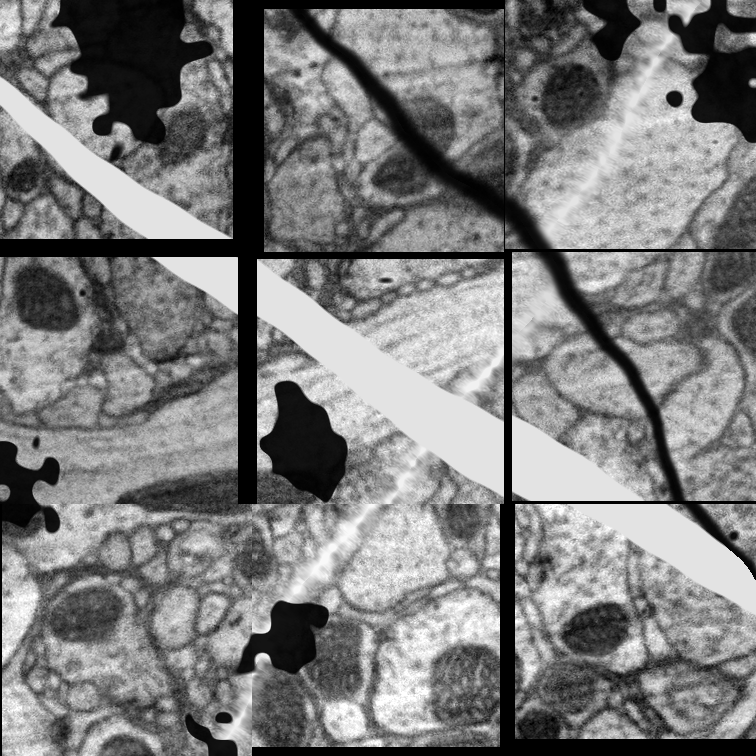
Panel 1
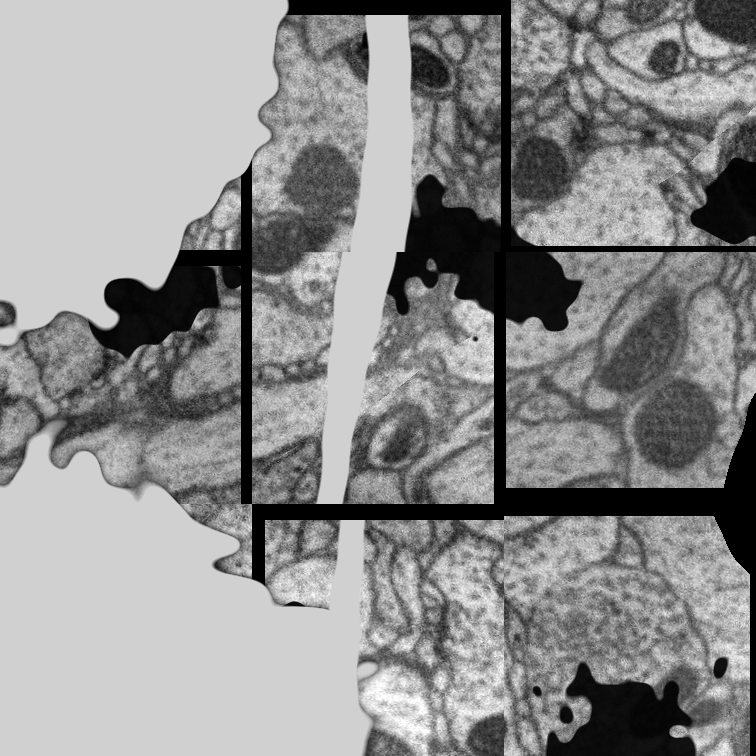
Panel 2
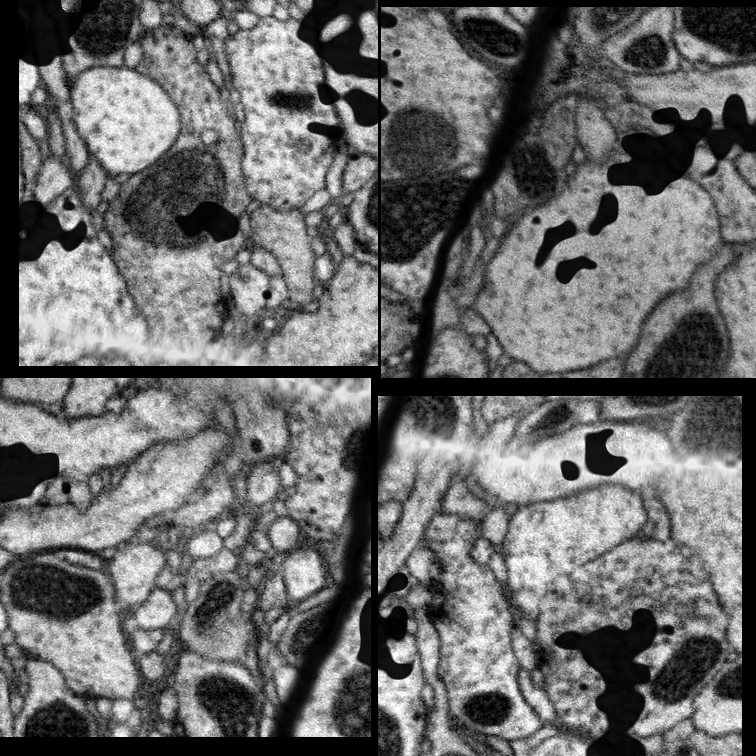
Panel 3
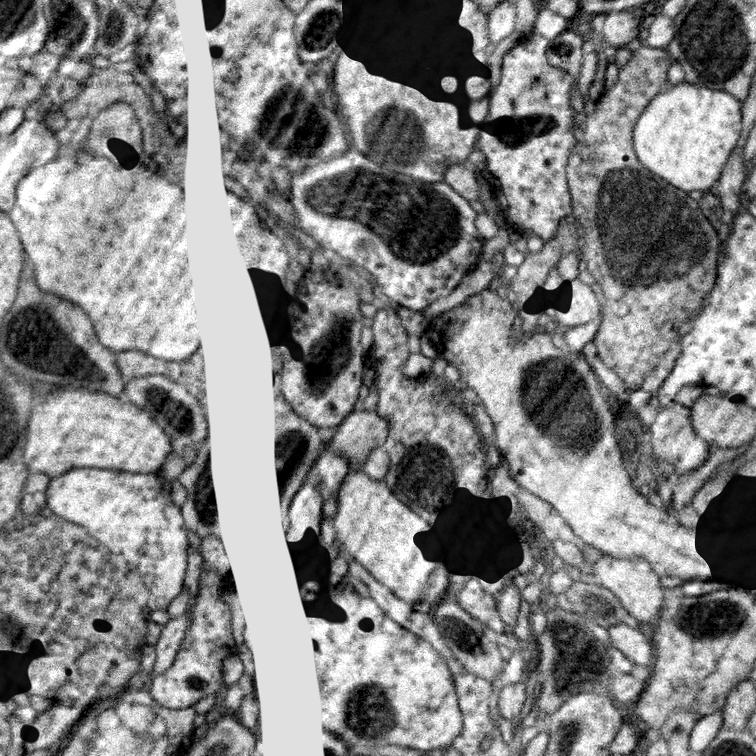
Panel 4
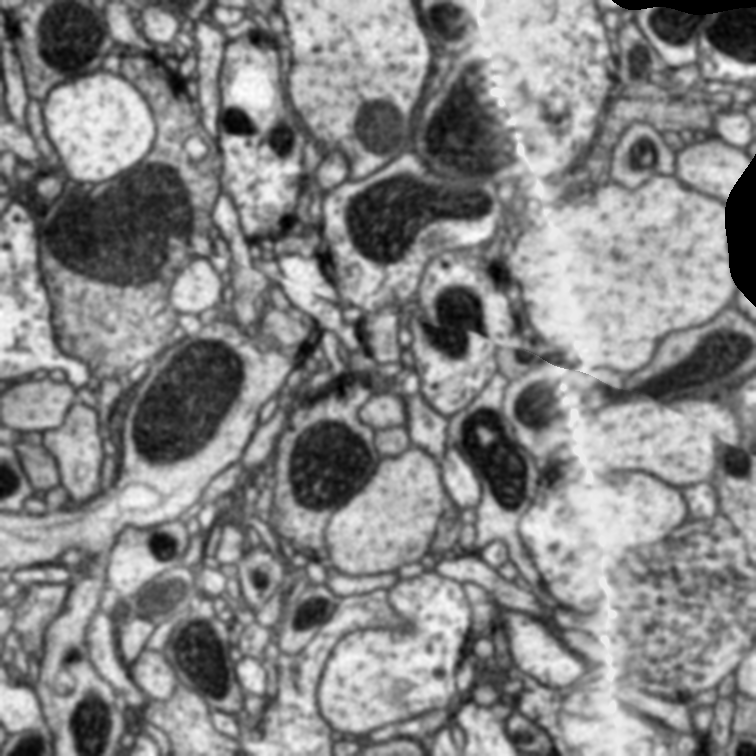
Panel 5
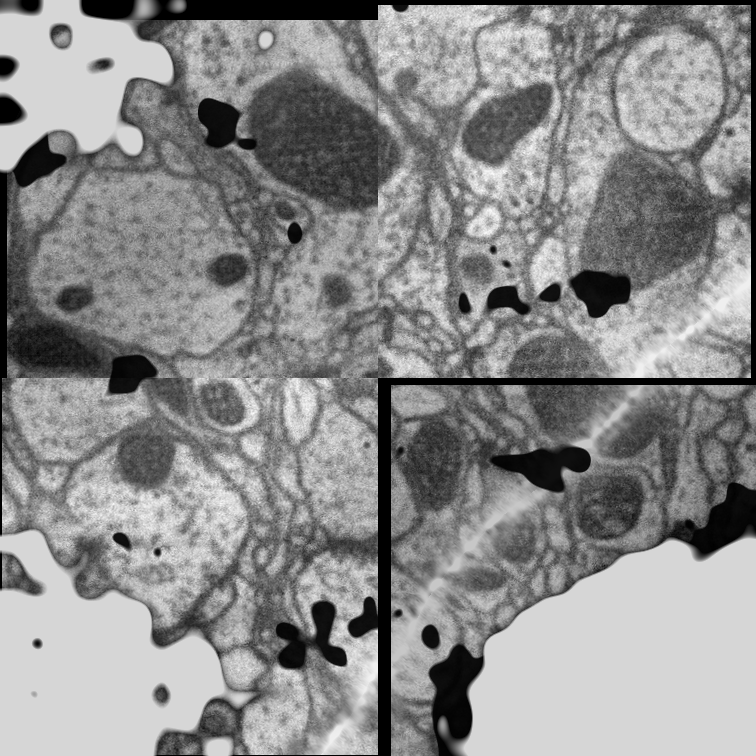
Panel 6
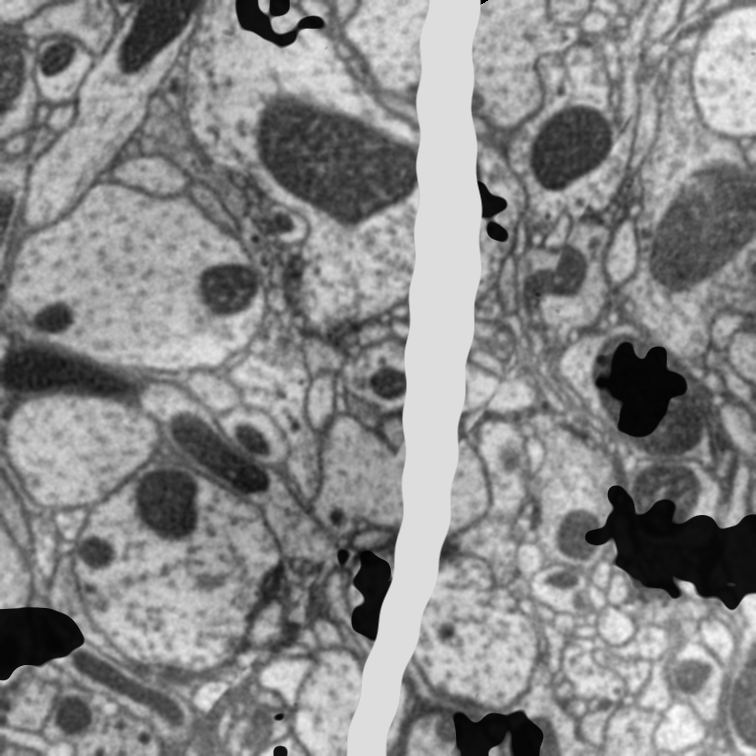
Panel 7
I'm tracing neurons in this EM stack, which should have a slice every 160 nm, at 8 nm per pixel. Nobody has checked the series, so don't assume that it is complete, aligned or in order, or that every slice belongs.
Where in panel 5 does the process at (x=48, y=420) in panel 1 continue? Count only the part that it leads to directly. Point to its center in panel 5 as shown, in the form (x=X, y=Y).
(x=42, y=405)

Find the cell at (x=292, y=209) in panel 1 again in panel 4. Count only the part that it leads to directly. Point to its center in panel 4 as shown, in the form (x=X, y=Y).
(x=529, y=285)

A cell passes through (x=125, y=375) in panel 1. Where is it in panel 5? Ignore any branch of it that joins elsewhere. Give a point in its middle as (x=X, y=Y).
(x=76, y=446)

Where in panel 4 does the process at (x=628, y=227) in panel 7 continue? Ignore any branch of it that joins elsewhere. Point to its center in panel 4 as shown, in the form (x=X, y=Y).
(x=576, y=305)

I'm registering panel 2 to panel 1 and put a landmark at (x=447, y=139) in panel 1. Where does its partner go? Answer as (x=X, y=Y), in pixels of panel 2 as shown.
(x=347, y=199)

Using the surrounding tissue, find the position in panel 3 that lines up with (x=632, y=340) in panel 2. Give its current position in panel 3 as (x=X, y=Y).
(x=671, y=331)

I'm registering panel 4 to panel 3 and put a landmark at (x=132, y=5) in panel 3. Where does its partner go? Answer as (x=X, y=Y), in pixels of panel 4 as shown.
(x=681, y=29)

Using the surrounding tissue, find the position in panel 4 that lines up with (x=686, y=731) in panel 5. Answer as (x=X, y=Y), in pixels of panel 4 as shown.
(x=49, y=727)

